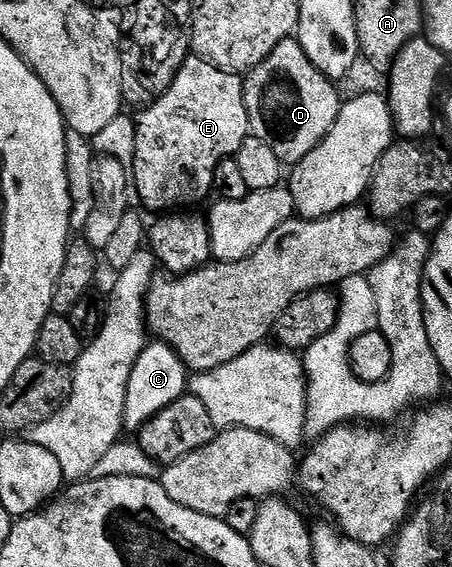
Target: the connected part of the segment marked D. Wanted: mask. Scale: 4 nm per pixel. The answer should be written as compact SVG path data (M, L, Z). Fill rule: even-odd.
M298 40L277 43L256 69L246 74L243 82L245 111L251 124L250 136L261 139L281 159L284 166L294 167L333 127L339 114L341 98L331 78L325 76L305 55Z

